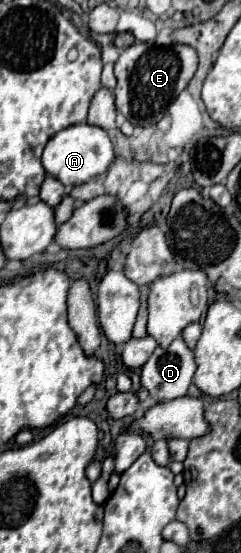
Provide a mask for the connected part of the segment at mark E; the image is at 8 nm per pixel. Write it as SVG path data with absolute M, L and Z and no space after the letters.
M132 44L122 50L120 58L114 64L114 74L118 86L116 94L116 108L134 124L146 126L156 124L168 104L188 86L190 78L194 76L198 66L198 56L190 46L156 46L156 44Z

